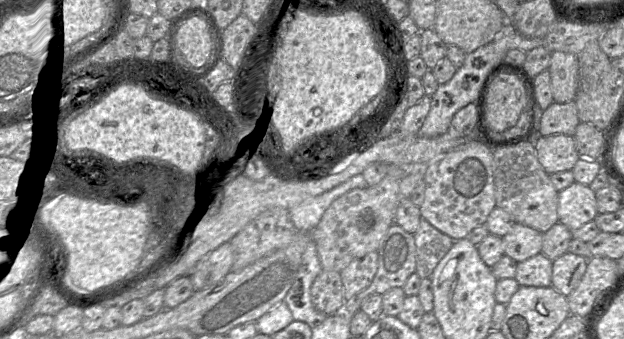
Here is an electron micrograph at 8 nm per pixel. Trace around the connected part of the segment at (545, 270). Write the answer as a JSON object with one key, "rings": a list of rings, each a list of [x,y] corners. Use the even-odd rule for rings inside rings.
{"rings":[[[542,252],[517,263],[515,280],[520,286],[552,286],[552,260]]]}

